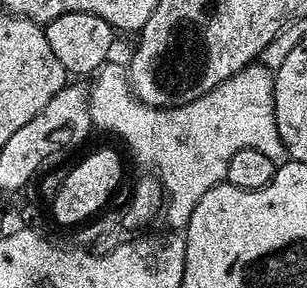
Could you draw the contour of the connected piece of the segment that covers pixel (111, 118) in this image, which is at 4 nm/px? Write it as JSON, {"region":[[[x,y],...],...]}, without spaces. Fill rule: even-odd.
{"region":[[[115,60],[107,61],[106,65],[93,75],[89,83],[90,121],[108,133],[118,133],[126,141],[126,146],[146,166],[151,166],[158,183],[162,185],[165,198],[164,218],[171,222],[171,227],[185,228],[194,211],[194,205],[213,186],[226,181],[228,160],[240,152],[240,148],[256,148],[256,152],[264,152],[268,160],[275,164],[287,161],[288,155],[284,148],[284,140],[280,140],[280,132],[276,128],[276,112],[274,111],[274,74],[261,64],[245,66],[228,80],[216,84],[212,92],[179,106],[149,106],[139,100],[130,91],[128,70]]]}

